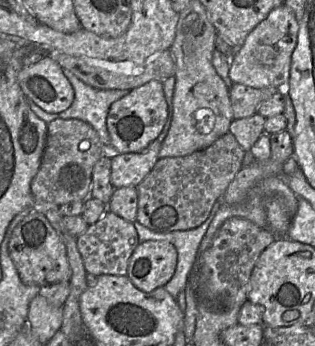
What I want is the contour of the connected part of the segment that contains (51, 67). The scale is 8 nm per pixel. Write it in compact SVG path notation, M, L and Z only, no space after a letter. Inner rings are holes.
M49 56L23 67L18 83L25 96L48 113L61 113L74 100L74 89L63 68Z

